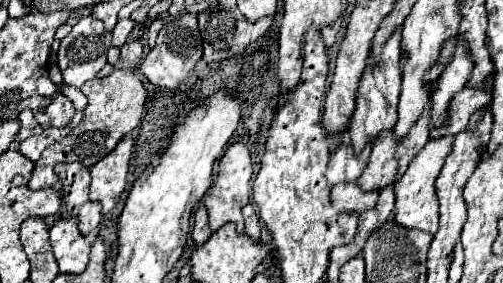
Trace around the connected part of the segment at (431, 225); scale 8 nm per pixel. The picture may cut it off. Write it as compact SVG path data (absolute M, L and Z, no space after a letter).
M442 136L438 140L428 142L420 154L414 158L414 162L408 166L406 174L402 176L402 180L396 182L394 186L394 222L398 226L404 226L408 230L422 230L428 234L436 234L438 232L438 198L436 198L436 188L434 188L434 180L440 174L440 168L444 164L444 158L450 154L454 136Z

